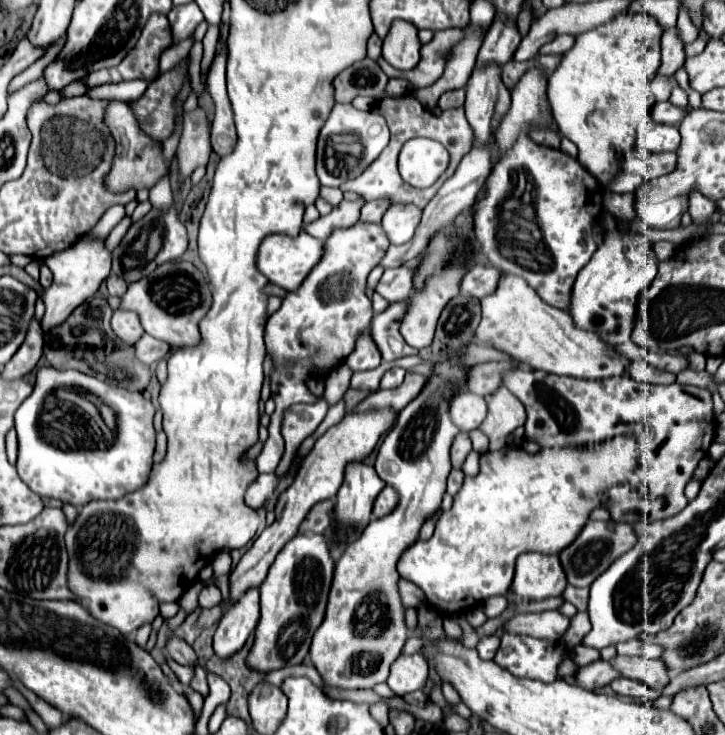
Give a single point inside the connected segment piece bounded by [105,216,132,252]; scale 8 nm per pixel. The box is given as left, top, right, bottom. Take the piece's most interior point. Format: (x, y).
(115, 236)

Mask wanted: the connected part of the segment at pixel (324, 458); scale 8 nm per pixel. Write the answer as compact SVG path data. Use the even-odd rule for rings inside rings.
M386 407L384 409L370 409L366 413L346 413L340 423L330 427L316 441L314 449L302 461L292 485L278 495L276 505L274 505L276 521L272 525L268 525L260 533L260 537L254 539L252 547L242 555L236 569L230 573L232 601L238 601L238 597L242 597L242 593L246 593L250 587L262 585L274 557L278 555L282 545L286 545L286 541L290 541L290 537L294 537L298 533L298 525L302 523L306 513L312 509L312 505L316 505L318 501L324 501L328 497L334 499L334 493L338 493L338 489L342 485L344 467L350 461L356 461L356 459L362 461L376 447L380 437L396 423L396 419L398 419L398 413L390 407L388 409Z

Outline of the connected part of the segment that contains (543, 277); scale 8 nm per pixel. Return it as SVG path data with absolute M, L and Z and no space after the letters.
M520 133L518 139L514 141L514 145L510 147L510 151L506 153L506 157L502 157L502 159L498 161L498 165L492 169L492 173L490 173L490 177L488 177L488 181L486 181L486 197L484 197L482 201L478 201L476 211L474 211L474 235L476 235L476 241L478 241L478 245L480 245L480 251L482 251L484 259L486 259L492 267L496 267L496 269L500 269L500 271L506 271L506 273L510 273L510 275L522 277L522 279L538 293L538 297L542 297L542 301L546 301L546 303L552 305L552 307L558 307L558 309L564 309L564 311L566 311L566 309L570 309L572 285L574 285L574 279L576 279L578 271L590 261L590 257L594 255L594 251L596 251L598 245L600 245L602 235L588 235L588 229L598 223L600 213L602 213L602 185L600 185L576 159L572 159L570 155L562 153L560 149L550 149L550 147L538 145L538 143L534 143L534 141L530 139L528 133Z

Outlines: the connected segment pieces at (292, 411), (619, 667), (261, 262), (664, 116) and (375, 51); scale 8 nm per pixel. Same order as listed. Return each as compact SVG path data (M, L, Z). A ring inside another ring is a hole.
M320 397L320 401L314 405L290 405L284 411L282 435L288 435L288 439L286 439L286 453L276 469L278 475L288 471L294 451L316 429L316 425L320 425L320 421L326 417L326 411L328 407L326 407L324 397Z
M612 657L610 663L614 665L614 669L630 679L640 679L644 681L650 689L662 689L662 685L666 685L666 681L670 681L668 671L662 669L662 661L654 659L644 659L644 657Z
M304 229L296 235L296 237L288 237L288 235L268 235L258 249L258 257L256 257L256 267L258 271L274 285L286 289L286 291L294 291L298 289L298 285L306 279L306 275L310 273L310 269L316 265L316 261L320 261L322 257L322 241L314 239L312 235L308 235Z
M664 101L664 103L654 105L652 119L658 123L666 123L666 125L678 125L686 117L688 111L690 107L676 107L670 101Z
M372 33L368 39L368 57L376 61L380 57L380 49L382 49L382 39L376 33Z

